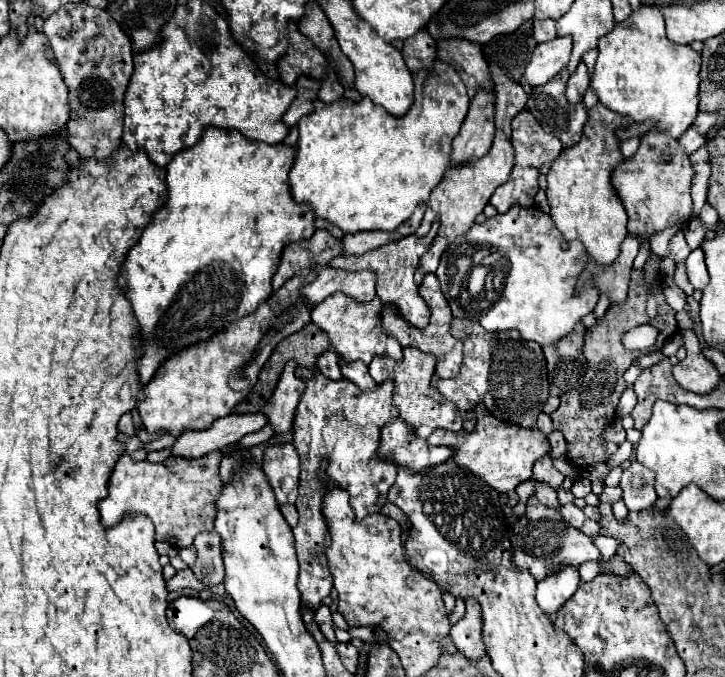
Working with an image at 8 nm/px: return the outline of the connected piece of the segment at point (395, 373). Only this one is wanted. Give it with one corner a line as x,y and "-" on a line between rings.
415,347
403,349
403,359
395,363
389,357
374,357
369,364
369,374
376,383
385,383
387,379
393,381
393,405
399,409
399,417
413,429
413,433
419,439
427,439
435,429
447,429
447,431
461,431
461,417
455,411
451,403
447,403
435,389
431,389
429,381
433,377
435,357
429,353
423,353

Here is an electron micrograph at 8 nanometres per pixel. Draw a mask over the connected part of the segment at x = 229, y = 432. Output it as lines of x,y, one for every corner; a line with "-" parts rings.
231,413
219,419
219,423
211,425
207,431
187,431
187,435
181,435
173,443
171,455
183,459
203,457
211,451
223,449
225,445
239,441
247,433
255,433
263,429
265,425
267,425
267,417
263,413
245,413
245,415

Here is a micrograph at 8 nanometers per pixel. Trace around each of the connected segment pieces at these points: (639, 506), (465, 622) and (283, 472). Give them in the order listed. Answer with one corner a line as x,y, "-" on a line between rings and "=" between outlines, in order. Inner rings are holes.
633,461
631,467
623,471
619,487
623,489
623,501
629,511
643,511
653,507
657,501
653,477
655,475
651,475
651,471
647,471
639,461
=
465,599
467,613
463,619
459,619
451,631
449,637
453,639
459,653
463,653
471,661
479,661
485,657
483,643
481,643
481,613
479,603
475,599
=
277,443
267,447
267,459
263,459
263,473
273,487
273,493
277,497
277,503
294,504
297,499
297,487
299,487
299,455
291,443
-
283,483
289,483
291,487
283,487

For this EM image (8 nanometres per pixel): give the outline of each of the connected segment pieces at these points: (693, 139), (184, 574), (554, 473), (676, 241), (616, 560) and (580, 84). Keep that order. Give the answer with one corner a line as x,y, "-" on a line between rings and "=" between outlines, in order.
689,127
689,129
681,135
681,139
679,139
679,145
681,145
681,149
685,151
685,155
695,153
703,143
705,143
705,137
699,135
693,127
=
191,569
177,571
177,575
171,581
167,581
167,589
169,591
179,591
179,589
187,589
187,587
195,589
195,591
203,591
205,589
205,585
199,579
195,579
=
549,455
541,457
541,459
535,463
535,467
533,467
533,479
535,479
535,477
537,477
537,481
545,481
545,483
549,483
549,485
555,487
555,489
557,489
557,487
563,483
563,479
565,479
565,475
559,473
559,471
553,467
=
681,231
669,241
669,249
671,249
671,257
673,257
673,261
677,261
677,263
679,263
679,261
685,261
687,255
691,253
691,249
687,247
685,237
683,237
=
613,555
609,561
605,561
603,563
603,569
601,569
601,573
613,573
613,575
617,575
617,577
629,577
631,573
633,573
633,569
631,569
631,565
627,565
619,555
=
581,61
581,63
577,65
577,71
569,77
567,91
565,91
567,101
569,101
571,105
581,103
581,101
583,101
583,93
587,91
587,87
589,87
589,71
587,71
585,63

